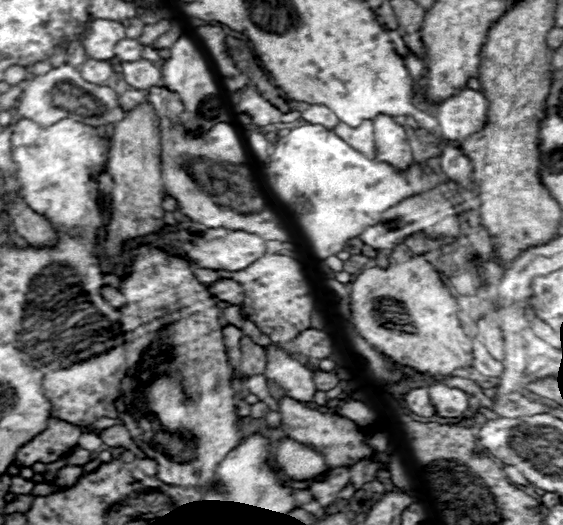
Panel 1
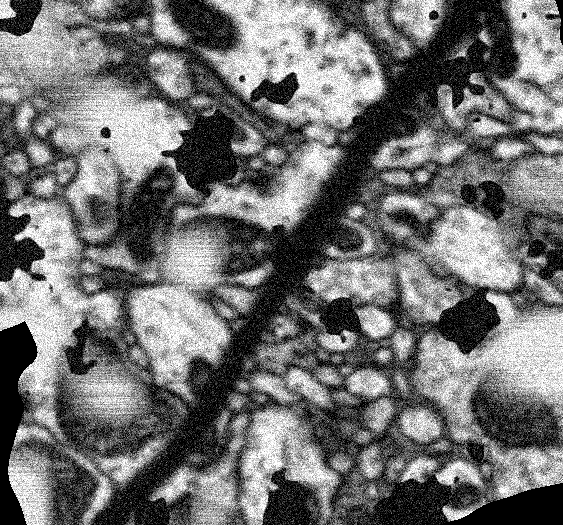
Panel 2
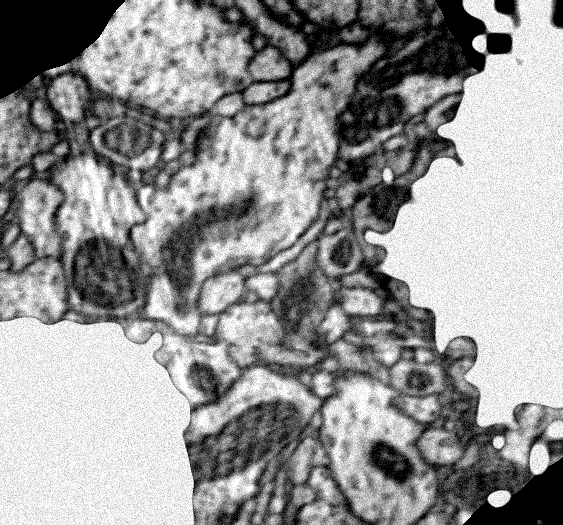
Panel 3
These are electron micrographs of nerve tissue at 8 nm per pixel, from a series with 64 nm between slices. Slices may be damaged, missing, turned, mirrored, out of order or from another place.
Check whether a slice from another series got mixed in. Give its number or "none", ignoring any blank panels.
none

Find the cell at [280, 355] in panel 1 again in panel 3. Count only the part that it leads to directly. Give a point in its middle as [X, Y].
[425, 411]

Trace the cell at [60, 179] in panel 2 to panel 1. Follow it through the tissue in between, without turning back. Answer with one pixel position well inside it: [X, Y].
[131, 98]

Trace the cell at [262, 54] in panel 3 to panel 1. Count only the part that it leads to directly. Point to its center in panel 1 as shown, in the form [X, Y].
[393, 147]

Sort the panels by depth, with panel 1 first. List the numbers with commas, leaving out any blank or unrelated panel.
1, 2, 3

